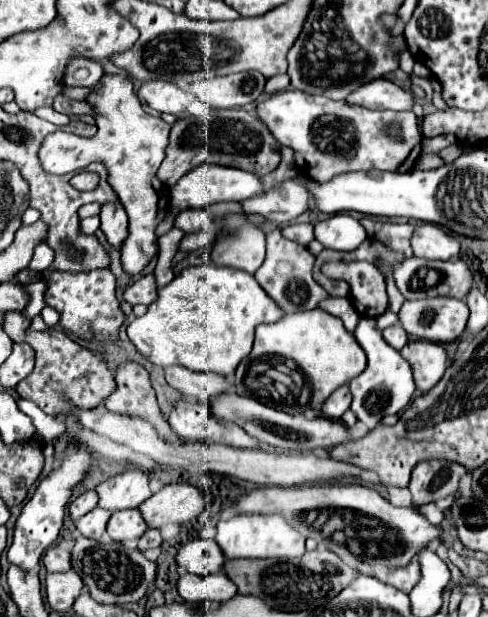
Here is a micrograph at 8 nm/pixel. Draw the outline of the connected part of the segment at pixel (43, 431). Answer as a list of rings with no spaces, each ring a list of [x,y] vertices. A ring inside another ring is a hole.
[[[18,398],[18,408],[34,422],[36,432],[44,438],[46,444],[54,444],[56,438],[64,436],[66,424],[64,424],[62,418],[50,418],[50,416],[44,414],[34,402],[24,400],[24,398]]]

